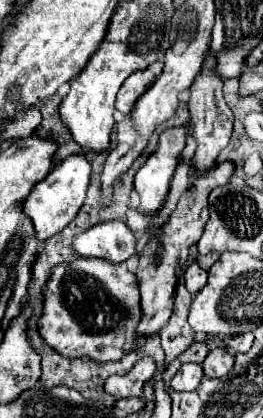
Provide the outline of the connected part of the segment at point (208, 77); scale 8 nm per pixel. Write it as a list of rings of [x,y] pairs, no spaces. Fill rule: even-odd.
[[[208,52],[202,70],[194,78],[194,84],[190,88],[190,102],[188,102],[190,120],[192,120],[192,136],[198,142],[196,156],[194,156],[194,174],[206,174],[210,168],[214,168],[218,152],[222,148],[226,148],[226,144],[230,140],[230,134],[232,134],[232,120],[234,120],[234,116],[232,116],[232,110],[228,108],[228,104],[224,102],[222,86],[224,86],[224,80],[216,72],[214,54]]]

